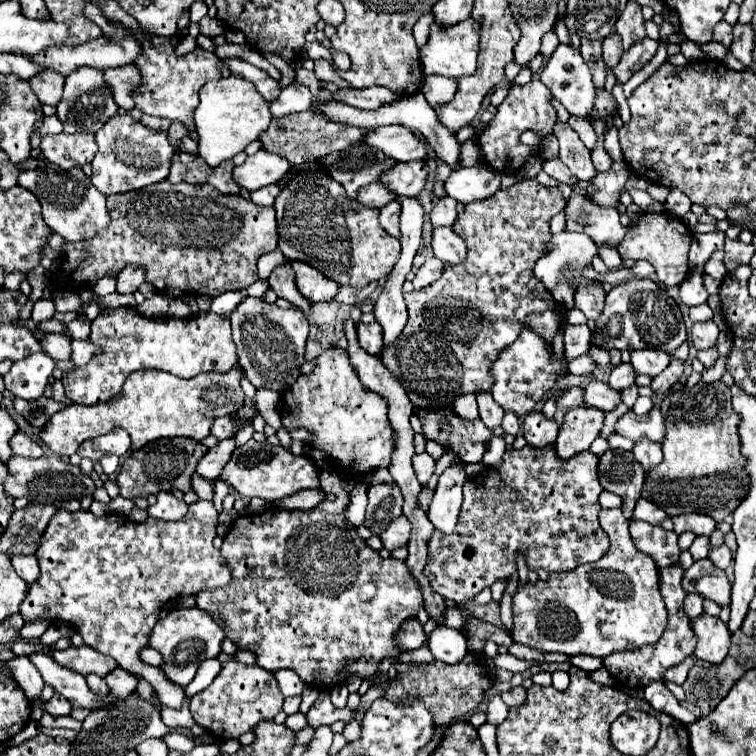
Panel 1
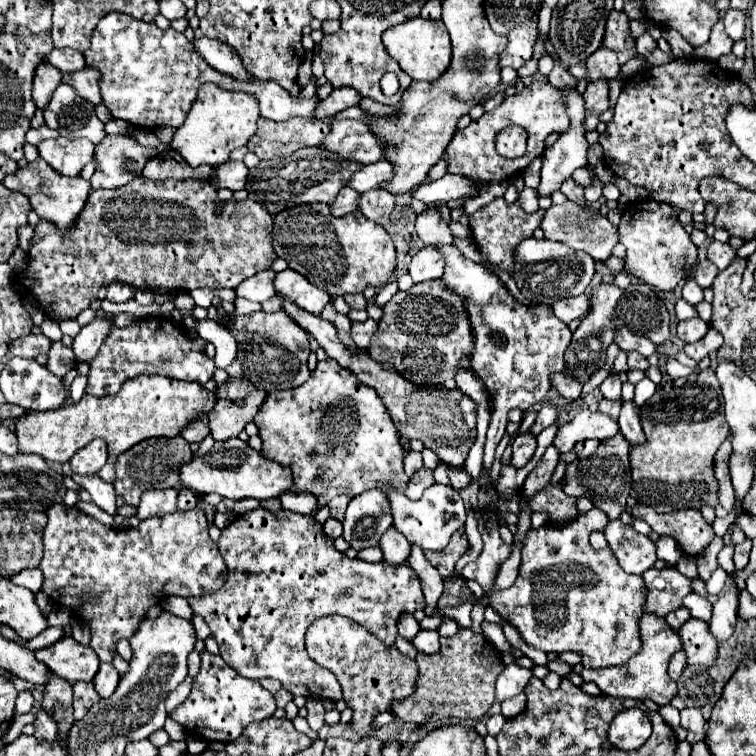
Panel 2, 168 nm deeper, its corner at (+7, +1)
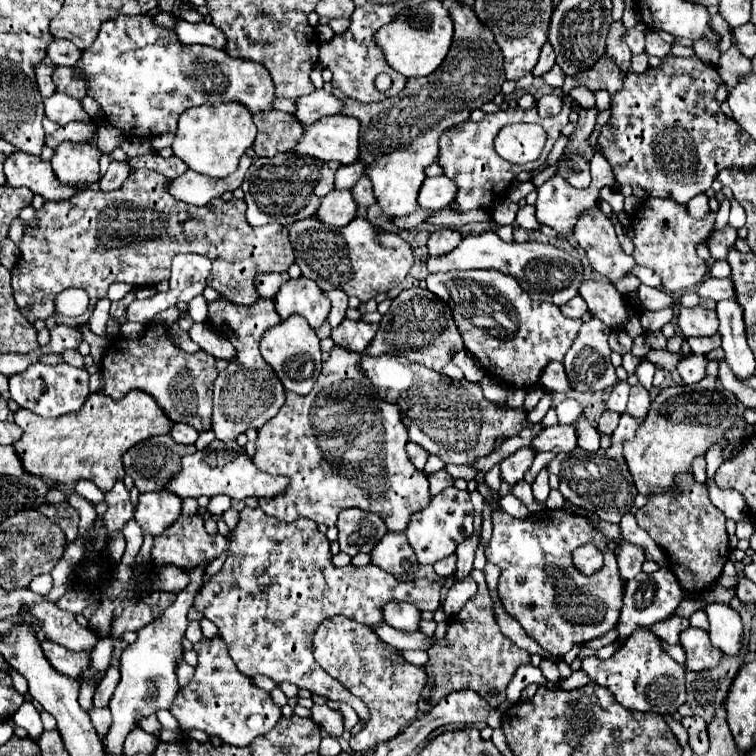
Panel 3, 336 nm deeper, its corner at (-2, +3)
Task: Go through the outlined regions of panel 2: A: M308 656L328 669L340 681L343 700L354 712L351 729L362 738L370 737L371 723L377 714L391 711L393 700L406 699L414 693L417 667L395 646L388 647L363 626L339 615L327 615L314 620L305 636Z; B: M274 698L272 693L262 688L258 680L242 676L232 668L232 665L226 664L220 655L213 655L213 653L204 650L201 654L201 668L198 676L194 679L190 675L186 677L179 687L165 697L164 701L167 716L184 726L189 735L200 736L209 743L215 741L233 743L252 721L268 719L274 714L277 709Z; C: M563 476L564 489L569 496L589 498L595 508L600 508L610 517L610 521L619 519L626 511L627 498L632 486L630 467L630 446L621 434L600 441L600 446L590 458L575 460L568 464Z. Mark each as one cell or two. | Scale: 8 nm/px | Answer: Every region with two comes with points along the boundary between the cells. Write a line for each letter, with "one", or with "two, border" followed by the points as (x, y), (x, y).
A: one
B: two, border (193, 679), (189, 694), (170, 716)
C: one

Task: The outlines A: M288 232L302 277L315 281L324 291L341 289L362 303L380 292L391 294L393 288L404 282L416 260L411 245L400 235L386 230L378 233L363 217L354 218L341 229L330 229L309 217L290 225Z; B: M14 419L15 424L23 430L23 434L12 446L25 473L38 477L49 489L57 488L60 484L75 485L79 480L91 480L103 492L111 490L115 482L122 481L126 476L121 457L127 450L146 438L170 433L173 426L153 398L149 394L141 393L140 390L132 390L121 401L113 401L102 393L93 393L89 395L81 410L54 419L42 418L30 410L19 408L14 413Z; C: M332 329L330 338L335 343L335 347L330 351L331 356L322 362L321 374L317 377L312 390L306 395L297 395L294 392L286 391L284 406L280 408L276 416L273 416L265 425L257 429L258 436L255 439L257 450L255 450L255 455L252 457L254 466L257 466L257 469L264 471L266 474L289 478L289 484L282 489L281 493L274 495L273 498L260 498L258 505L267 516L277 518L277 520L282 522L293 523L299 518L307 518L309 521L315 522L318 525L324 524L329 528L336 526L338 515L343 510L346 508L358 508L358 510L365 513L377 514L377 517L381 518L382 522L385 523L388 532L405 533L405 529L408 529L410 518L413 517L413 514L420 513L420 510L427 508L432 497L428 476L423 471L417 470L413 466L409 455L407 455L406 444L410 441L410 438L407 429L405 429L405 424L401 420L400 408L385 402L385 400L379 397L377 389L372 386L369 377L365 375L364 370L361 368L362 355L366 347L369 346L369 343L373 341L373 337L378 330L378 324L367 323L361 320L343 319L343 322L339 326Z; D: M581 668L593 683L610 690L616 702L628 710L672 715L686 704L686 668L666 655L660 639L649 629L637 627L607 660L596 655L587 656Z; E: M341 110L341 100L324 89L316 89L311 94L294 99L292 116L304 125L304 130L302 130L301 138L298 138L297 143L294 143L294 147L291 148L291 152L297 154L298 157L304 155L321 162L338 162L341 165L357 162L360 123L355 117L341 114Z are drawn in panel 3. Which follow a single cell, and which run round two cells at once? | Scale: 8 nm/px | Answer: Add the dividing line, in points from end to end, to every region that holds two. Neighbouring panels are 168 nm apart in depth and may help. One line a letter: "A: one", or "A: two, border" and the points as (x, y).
A: one
B: one
C: two, border (335, 347), (348, 348), (362, 354)
D: one
E: two, border (340, 113), (325, 115), (313, 123), (304, 126)

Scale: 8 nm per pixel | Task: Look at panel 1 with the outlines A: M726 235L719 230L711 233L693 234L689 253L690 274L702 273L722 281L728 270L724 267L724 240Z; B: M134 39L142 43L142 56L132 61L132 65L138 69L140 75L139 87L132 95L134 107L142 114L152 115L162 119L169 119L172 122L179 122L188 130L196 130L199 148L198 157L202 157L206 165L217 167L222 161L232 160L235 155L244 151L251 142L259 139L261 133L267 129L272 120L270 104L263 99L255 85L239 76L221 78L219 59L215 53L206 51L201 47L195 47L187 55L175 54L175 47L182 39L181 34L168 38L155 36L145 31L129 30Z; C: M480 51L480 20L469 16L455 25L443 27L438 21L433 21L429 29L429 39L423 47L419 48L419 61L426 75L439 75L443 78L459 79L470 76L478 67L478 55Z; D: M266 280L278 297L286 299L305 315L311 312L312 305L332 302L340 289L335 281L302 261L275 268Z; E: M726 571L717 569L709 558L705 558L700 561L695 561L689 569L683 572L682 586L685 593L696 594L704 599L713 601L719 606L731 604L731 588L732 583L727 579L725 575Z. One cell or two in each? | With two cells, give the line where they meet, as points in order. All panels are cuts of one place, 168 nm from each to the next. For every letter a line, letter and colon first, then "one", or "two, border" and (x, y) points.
A: two, border (721, 250), (716, 250), (704, 263), (702, 267), (704, 273)
B: two, border (220, 78), (209, 80), (198, 91), (198, 100), (193, 112), (194, 129)
C: one
D: two, border (289, 263), (293, 271), (296, 288), (312, 304)
E: one

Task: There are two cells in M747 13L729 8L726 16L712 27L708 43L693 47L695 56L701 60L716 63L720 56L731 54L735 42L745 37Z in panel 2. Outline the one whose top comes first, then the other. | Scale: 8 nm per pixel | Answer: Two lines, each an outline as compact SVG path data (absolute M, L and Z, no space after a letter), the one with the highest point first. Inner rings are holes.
M729 8L726 12L726 16L723 18L726 34L728 34L734 42L743 40L743 38L746 38L745 23L747 21L747 13L744 13L741 10Z
M720 18L712 27L708 43L693 47L693 50L697 58L716 63L722 54L731 54L734 43L734 40L726 34L723 19Z

